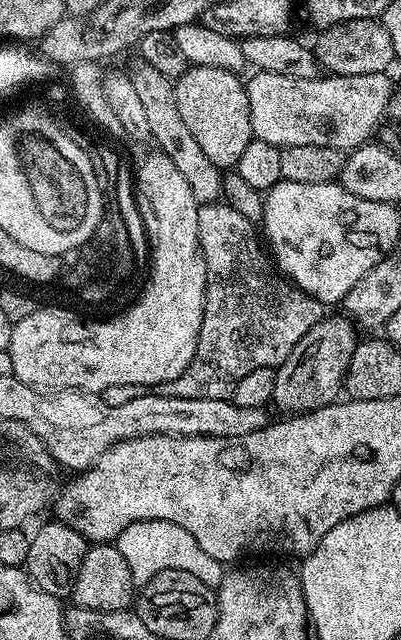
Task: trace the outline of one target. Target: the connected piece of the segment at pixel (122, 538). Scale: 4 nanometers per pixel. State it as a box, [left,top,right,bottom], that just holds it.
[114,521,226,589]

